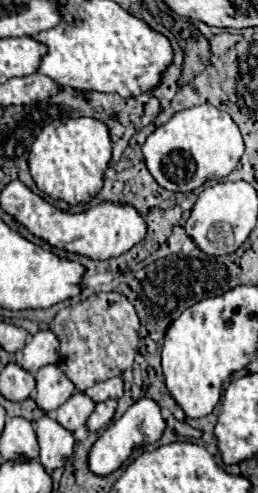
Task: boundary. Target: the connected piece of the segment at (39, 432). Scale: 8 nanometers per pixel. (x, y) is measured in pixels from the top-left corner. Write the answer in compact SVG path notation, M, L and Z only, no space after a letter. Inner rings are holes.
M46 414L34 422L34 428L40 444L38 460L46 468L46 472L52 474L56 468L62 468L70 458L74 448L74 436Z

